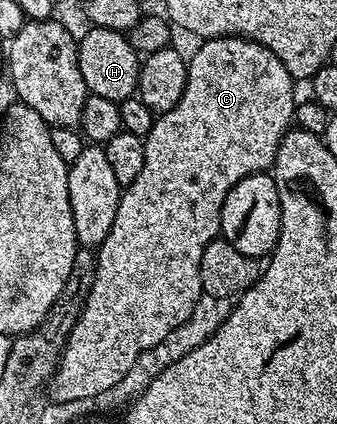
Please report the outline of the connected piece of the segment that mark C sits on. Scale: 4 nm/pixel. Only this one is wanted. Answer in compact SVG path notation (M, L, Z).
M226 35L225 37L221 37L220 39L204 39L203 44L201 45L201 49L199 49L197 53L190 53L189 58L187 59L187 84L185 85L185 93L181 97L181 101L177 101L177 105L173 109L162 112L162 114L160 114L158 118L156 118L153 129L143 139L145 161L141 165L141 173L137 173L137 181L130 183L128 187L122 192L122 194L120 194L119 204L117 205L117 217L113 217L113 229L109 229L109 237L105 237L105 241L97 249L97 258L95 261L95 280L93 281L91 288L89 289L89 297L85 301L83 311L79 315L79 319L75 323L74 329L69 333L67 344L63 347L63 355L59 359L59 370L56 371L54 379L50 380L49 383L50 394L51 391L53 394L55 394L55 396L53 396L54 402L73 402L81 398L97 397L99 393L105 393L106 391L114 392L117 388L116 386L118 385L118 383L121 382L122 379L125 378L126 375L134 369L135 362L137 362L138 359L142 357L143 351L153 350L154 347L158 345L158 343L165 342L166 339L169 338L170 335L178 329L178 327L183 327L187 322L190 321L191 314L193 314L195 311L195 302L197 302L198 299L201 299L201 296L203 295L203 286L201 285L201 253L205 253L205 245L209 245L209 241L216 238L216 236L220 234L219 222L221 221L221 209L223 208L225 197L229 193L229 189L233 185L237 185L237 181L241 181L242 179L249 177L250 175L270 172L272 168L274 168L275 158L277 157L277 149L281 145L283 136L287 134L295 118L295 105L297 102L297 96L295 96L295 87L297 87L297 83L296 80L291 78L289 69L285 69L285 65L281 65L281 61L277 61L275 54L273 54L273 52L269 49L265 49L265 45L261 45L260 43L253 41L252 39L243 39L239 35Z

